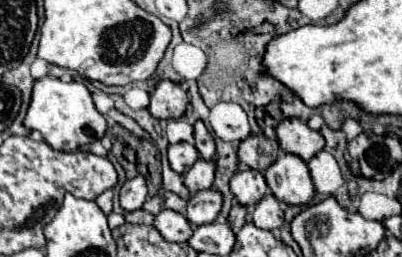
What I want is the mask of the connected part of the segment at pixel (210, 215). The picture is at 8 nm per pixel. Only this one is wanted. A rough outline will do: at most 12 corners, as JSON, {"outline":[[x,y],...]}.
{"outline":[[215,189],[193,193],[187,203],[191,225],[215,221],[223,195]]}

